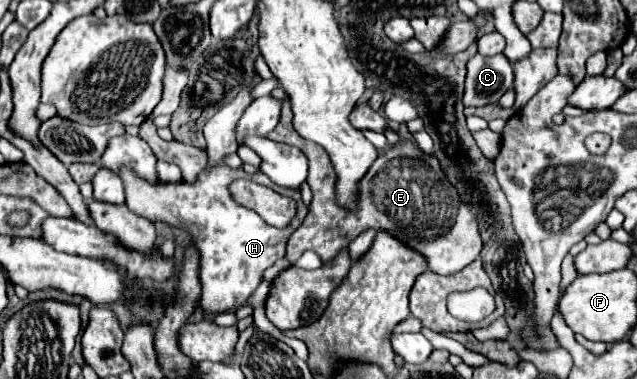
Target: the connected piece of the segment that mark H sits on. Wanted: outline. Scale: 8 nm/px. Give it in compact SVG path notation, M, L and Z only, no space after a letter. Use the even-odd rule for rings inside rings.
M217 166L209 170L201 170L195 182L177 182L177 184L165 184L165 182L147 182L143 180L133 168L121 168L119 176L125 186L125 204L131 212L145 216L151 222L169 224L175 228L181 228L189 232L193 238L193 244L199 252L199 280L203 286L201 294L201 306L209 314L229 312L239 308L247 298L253 296L257 286L263 280L263 272L275 264L277 258L285 256L285 246L293 230L297 230L305 216L307 206L301 200L301 192L295 188L283 188L271 182L267 174L257 170L255 174L247 174L243 168L229 168L229 166ZM235 178L247 178L257 184L263 184L279 194L291 196L297 202L297 216L295 220L283 228L271 228L259 220L253 212L247 208L235 204L227 192L227 184Z

